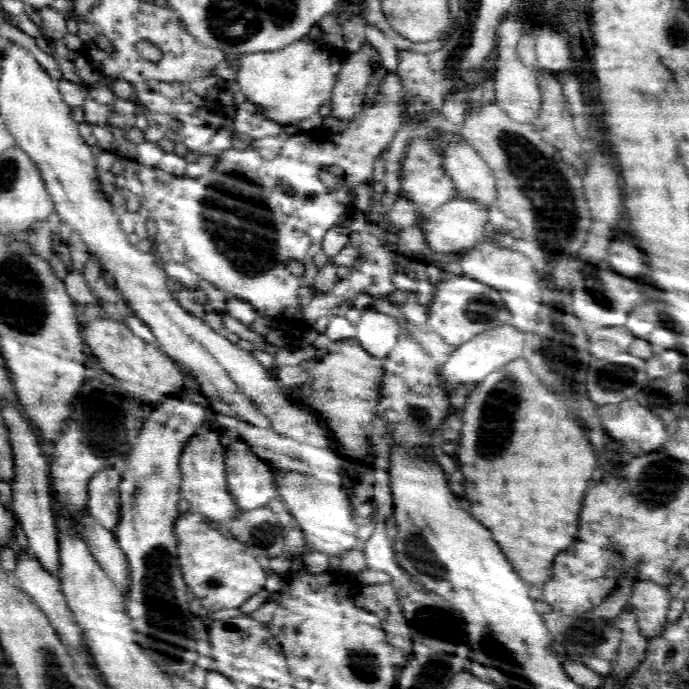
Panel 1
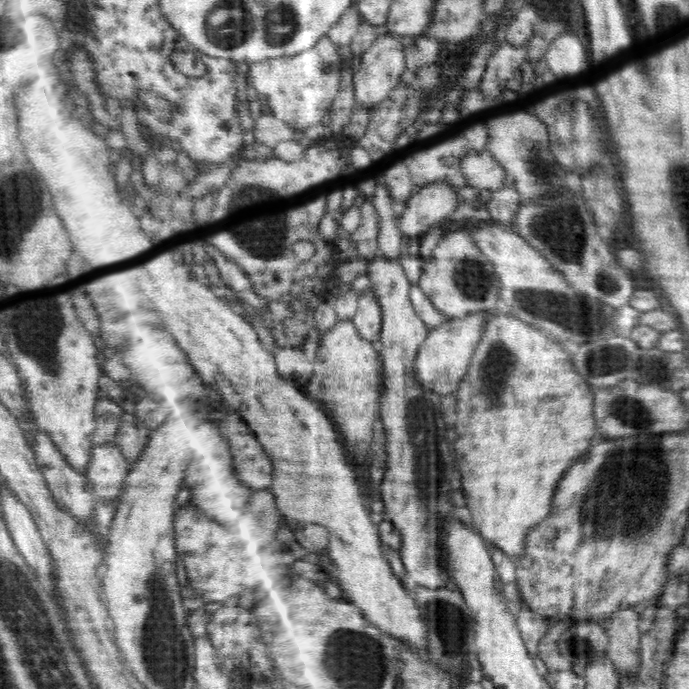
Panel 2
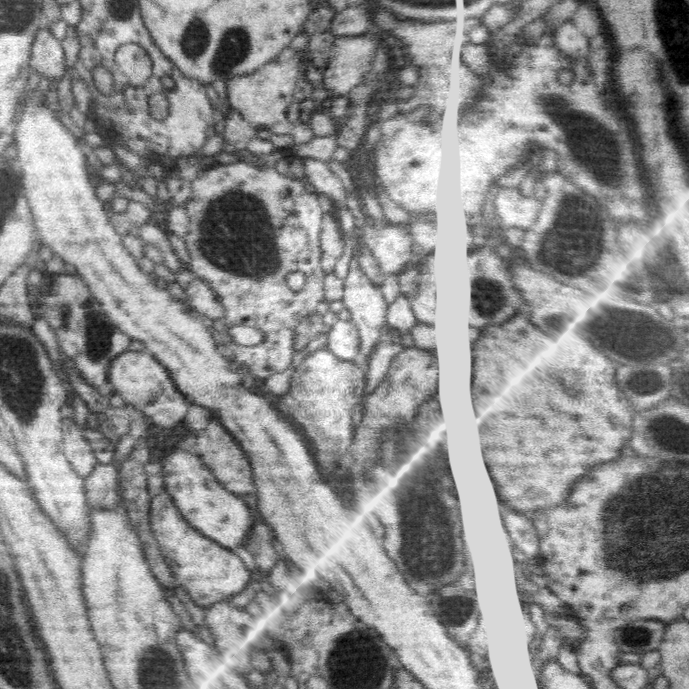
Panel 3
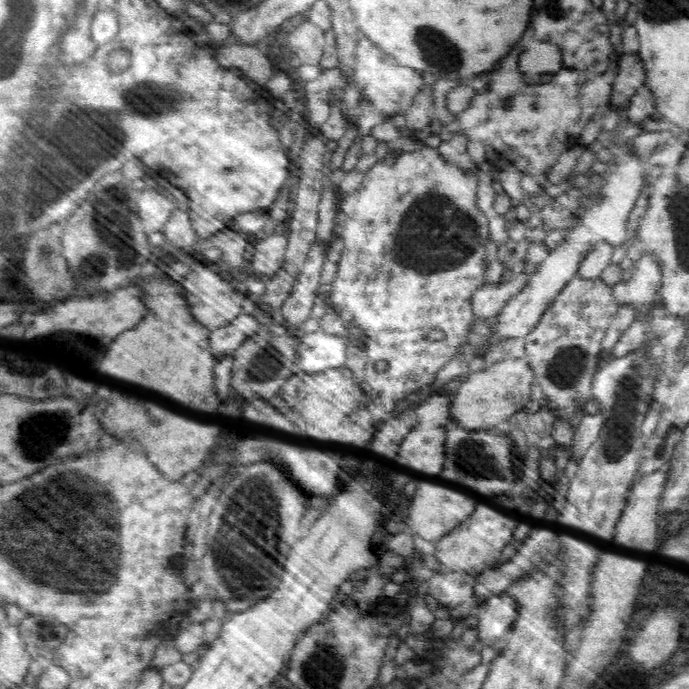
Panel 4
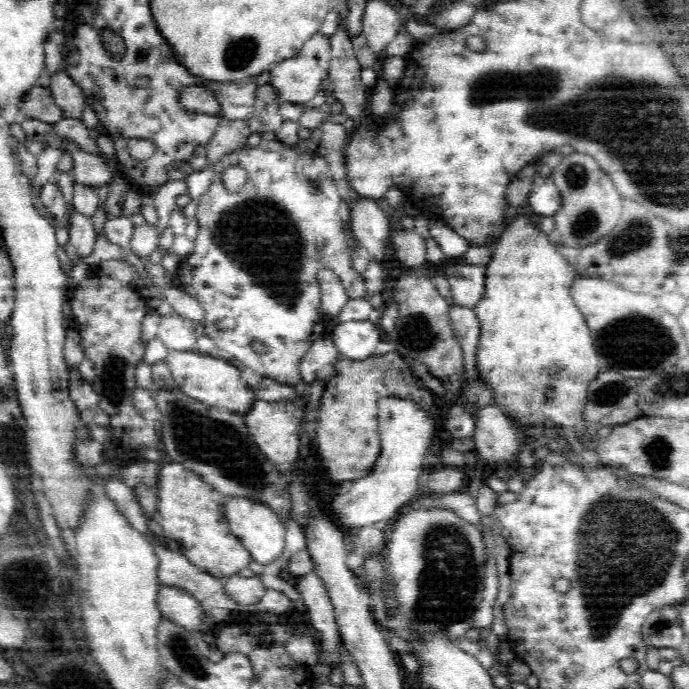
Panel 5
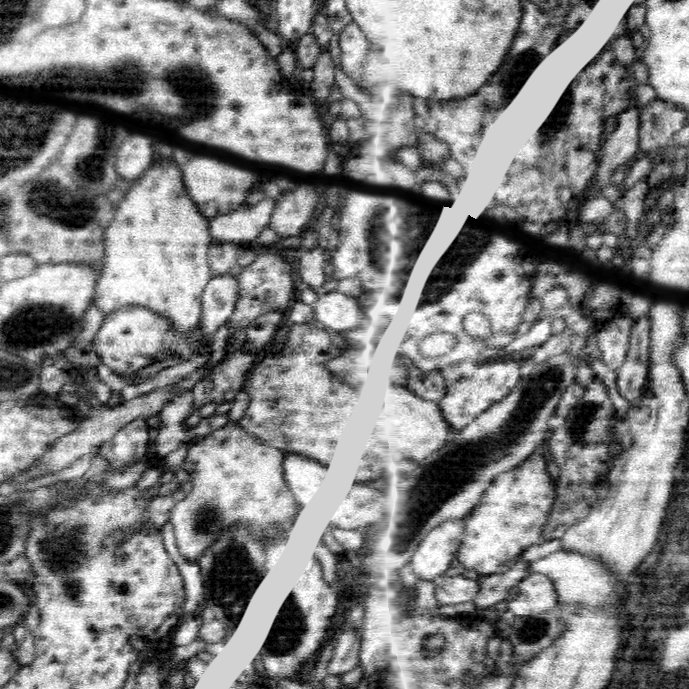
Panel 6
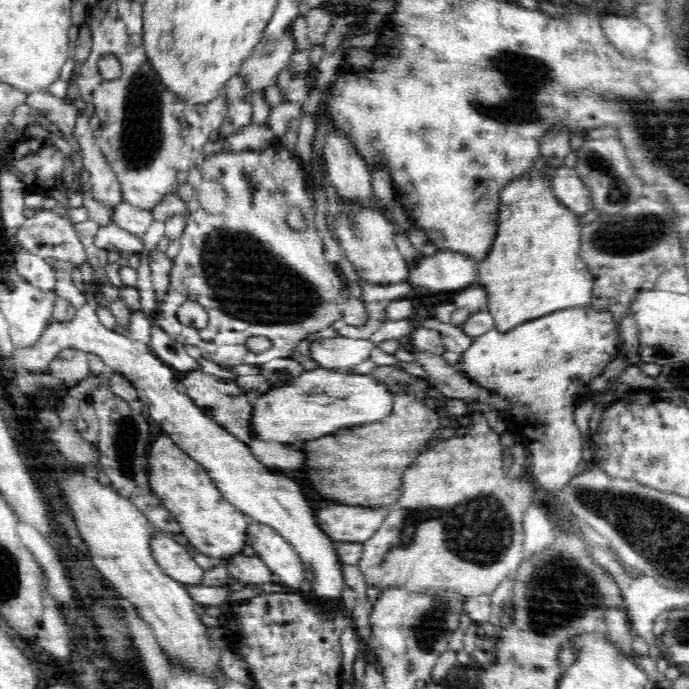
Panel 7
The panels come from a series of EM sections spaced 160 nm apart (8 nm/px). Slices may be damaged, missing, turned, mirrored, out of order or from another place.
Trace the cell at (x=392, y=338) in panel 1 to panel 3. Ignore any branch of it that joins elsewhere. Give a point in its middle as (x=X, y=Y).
(x=342, y=337)

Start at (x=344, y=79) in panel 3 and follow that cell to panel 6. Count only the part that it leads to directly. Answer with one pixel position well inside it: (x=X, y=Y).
(x=295, y=3)

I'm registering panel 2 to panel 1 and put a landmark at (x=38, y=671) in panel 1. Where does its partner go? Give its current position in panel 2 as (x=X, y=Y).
(x=38, y=673)

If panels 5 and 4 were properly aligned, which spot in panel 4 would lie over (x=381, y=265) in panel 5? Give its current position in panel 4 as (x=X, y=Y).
(x=304, y=275)

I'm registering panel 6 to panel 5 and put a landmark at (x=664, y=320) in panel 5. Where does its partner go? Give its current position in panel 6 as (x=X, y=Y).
(x=24, y=295)

